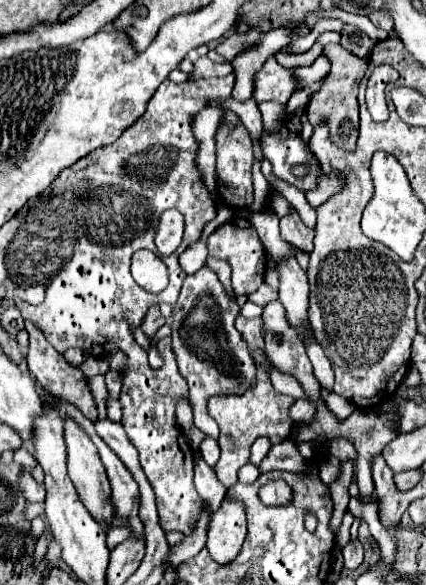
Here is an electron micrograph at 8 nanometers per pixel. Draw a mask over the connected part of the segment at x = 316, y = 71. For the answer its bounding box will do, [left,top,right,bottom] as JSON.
[291,55,329,89]

